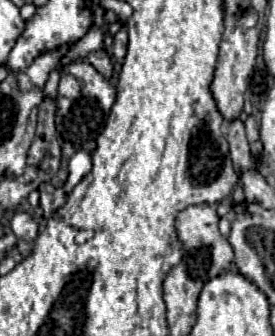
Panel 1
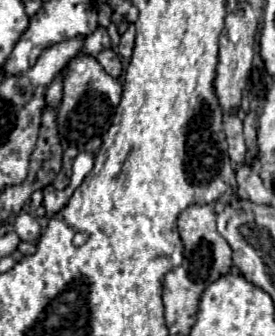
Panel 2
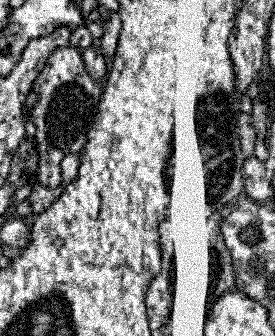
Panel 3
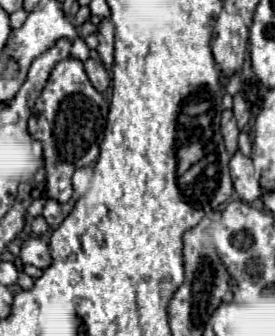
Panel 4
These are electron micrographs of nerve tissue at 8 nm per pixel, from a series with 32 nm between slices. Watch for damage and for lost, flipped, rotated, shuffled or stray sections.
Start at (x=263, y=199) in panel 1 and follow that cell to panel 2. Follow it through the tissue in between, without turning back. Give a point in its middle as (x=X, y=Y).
(x=249, y=187)

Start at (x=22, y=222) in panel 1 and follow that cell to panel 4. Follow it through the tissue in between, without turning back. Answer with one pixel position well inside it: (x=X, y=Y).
(x=34, y=252)

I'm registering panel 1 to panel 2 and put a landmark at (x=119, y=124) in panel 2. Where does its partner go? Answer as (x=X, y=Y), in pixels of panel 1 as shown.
(x=113, y=128)

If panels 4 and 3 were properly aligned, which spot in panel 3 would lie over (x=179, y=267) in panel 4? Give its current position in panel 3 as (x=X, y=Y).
(x=157, y=258)

